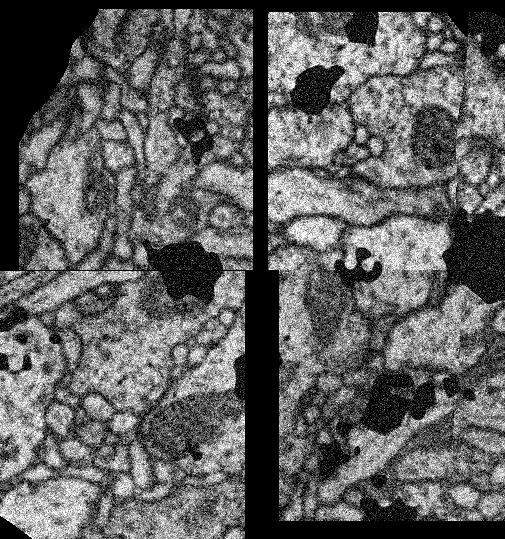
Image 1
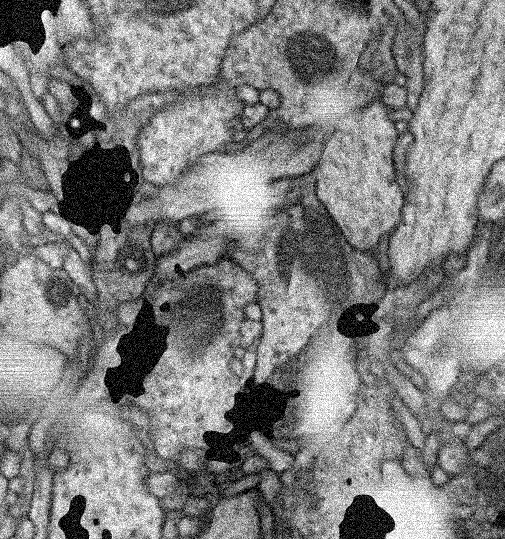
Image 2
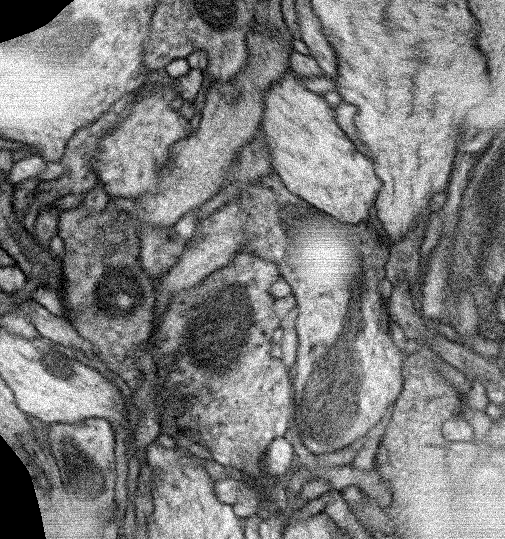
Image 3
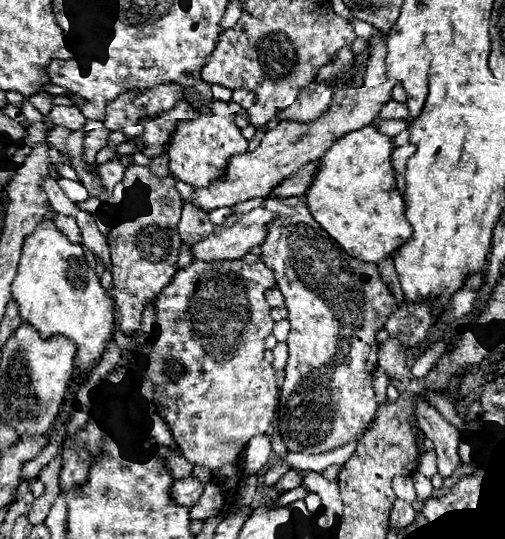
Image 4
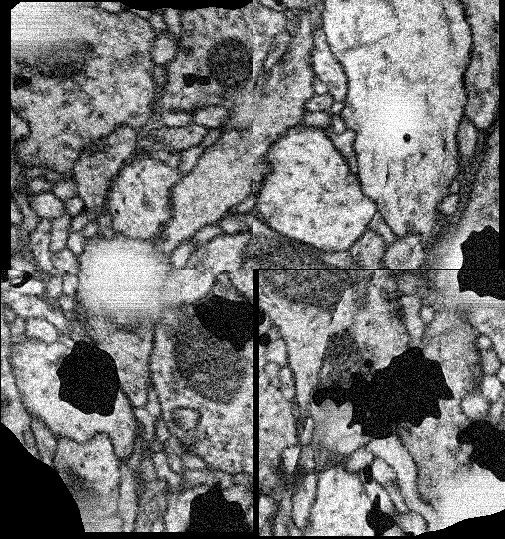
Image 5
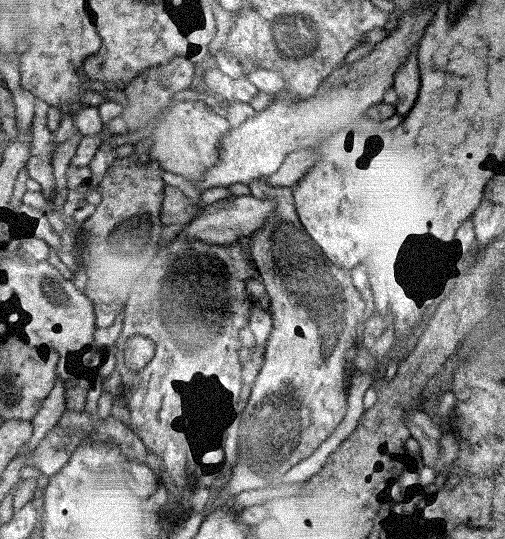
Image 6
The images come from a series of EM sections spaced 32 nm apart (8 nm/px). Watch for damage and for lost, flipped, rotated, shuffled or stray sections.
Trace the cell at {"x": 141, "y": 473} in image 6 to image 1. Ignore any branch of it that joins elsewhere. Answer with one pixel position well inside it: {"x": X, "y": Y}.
{"x": 60, "y": 418}

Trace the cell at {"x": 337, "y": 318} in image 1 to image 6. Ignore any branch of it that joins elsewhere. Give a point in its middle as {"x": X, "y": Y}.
{"x": 317, "y": 305}

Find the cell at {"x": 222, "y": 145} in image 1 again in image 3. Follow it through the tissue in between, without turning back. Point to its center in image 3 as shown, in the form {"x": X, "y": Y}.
{"x": 95, "y": 201}

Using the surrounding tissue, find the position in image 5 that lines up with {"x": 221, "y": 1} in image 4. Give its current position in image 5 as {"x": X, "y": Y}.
{"x": 149, "y": 33}

